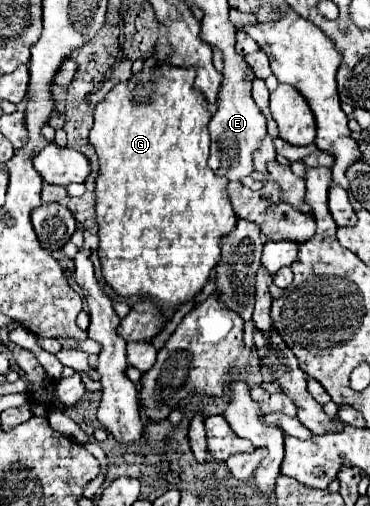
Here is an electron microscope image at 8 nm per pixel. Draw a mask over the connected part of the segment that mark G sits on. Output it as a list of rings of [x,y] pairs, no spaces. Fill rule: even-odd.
[[[173,65],[143,67],[131,79],[115,85],[105,95],[105,99],[99,101],[99,105],[95,109],[95,123],[89,133],[89,143],[95,147],[97,157],[99,157],[99,175],[97,175],[97,185],[95,185],[95,213],[97,213],[97,225],[99,225],[97,253],[99,253],[99,261],[103,267],[103,277],[119,297],[133,297],[133,295],[149,297],[155,303],[169,305],[173,309],[179,309],[181,305],[185,305],[189,301],[195,301],[195,297],[205,287],[211,271],[217,267],[217,263],[221,259],[221,239],[227,233],[231,233],[237,225],[235,211],[231,209],[231,203],[227,201],[227,193],[225,193],[225,187],[229,181],[225,177],[217,177],[213,173],[213,169],[207,165],[209,145],[211,145],[207,123],[213,117],[213,109],[205,101],[205,97],[193,89],[193,79],[195,79],[195,73],[191,73],[189,69],[173,67]]]

